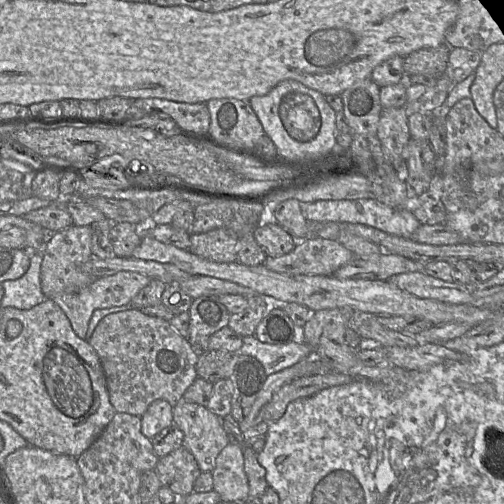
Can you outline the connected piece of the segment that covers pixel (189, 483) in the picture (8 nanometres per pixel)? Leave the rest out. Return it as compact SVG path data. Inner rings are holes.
M184 446L160 458L155 470L161 485L170 488L178 498L194 491L195 480L201 473L196 459Z

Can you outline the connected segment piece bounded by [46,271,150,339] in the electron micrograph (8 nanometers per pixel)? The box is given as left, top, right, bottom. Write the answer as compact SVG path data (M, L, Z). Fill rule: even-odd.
M120 271L110 276L95 278L88 286L76 293L59 293L46 299L51 299L60 306L68 317L74 332L80 338L85 339L89 321L95 310L123 306L130 303L149 281L150 278L143 274Z

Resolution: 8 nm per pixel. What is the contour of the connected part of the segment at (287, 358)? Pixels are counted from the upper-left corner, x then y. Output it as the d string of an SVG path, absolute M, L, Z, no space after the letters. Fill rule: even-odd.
M253 335L243 337L243 344L239 353L250 355L258 359L262 363L267 376L269 376L311 356L313 349L305 343L263 343Z

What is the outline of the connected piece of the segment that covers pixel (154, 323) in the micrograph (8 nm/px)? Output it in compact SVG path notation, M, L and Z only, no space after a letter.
M140 309L107 315L97 324L88 342L99 357L109 400L116 412L141 417L148 406L157 399L166 400L174 407L197 378L196 363L199 352L188 339L174 330L169 321L145 314Z

